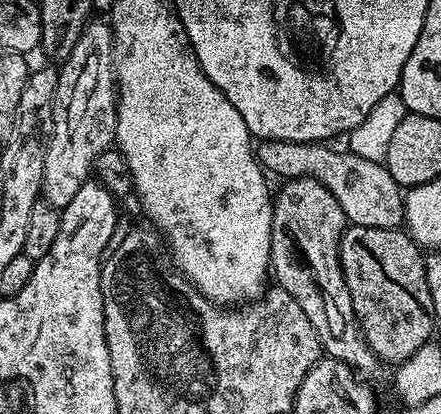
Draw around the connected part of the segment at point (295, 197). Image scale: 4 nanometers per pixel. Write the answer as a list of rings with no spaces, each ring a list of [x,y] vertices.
[[[291,178],[281,183],[282,187],[277,187],[272,198],[274,207],[274,220],[270,223],[270,261],[275,267],[282,266],[292,258],[291,251],[294,246],[302,253],[302,258],[306,261],[306,266],[310,269],[310,278],[314,281],[316,289],[322,293],[322,302],[315,306],[306,306],[308,315],[314,326],[318,330],[318,339],[322,341],[322,349],[327,355],[336,360],[340,360],[345,366],[357,368],[359,371],[370,370],[373,366],[379,365],[378,357],[368,348],[368,344],[362,335],[362,329],[354,319],[354,309],[352,308],[352,296],[346,287],[346,281],[342,275],[342,265],[338,262],[338,241],[342,238],[342,232],[346,229],[348,221],[345,212],[341,210],[336,197],[321,182],[315,178]]]

